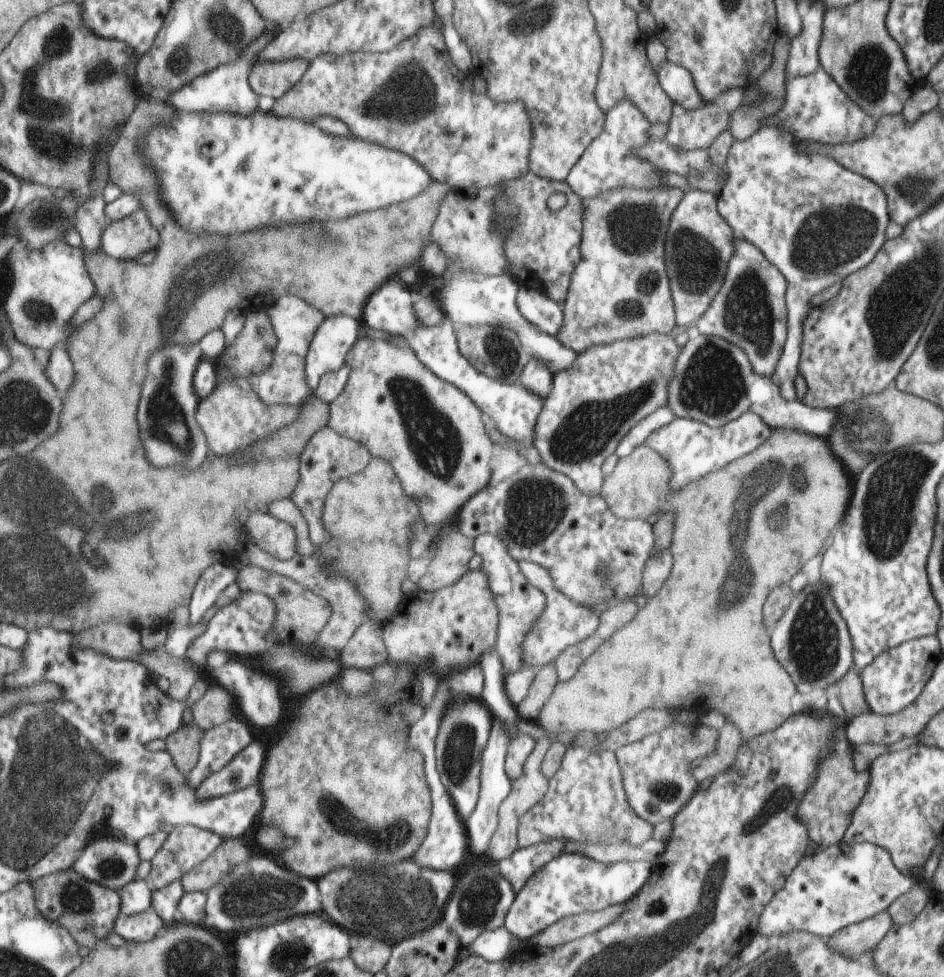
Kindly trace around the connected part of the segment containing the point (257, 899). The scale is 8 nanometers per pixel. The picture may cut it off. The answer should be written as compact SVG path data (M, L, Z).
M296 873L296 884L282 882L282 886L278 886L276 878L270 880L272 882L268 884L266 878L256 878L256 876L246 876L242 880L228 877L217 887L209 890L208 916L205 925L220 932L242 933L272 926L300 915L325 914L319 881L309 877L302 878L298 873Z

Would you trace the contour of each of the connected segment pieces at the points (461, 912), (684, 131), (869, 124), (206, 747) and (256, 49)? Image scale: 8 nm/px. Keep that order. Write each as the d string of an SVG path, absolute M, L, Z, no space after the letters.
M496 863L472 864L458 878L458 892L454 892L454 900L449 900L450 908L446 908L444 922L450 932L456 932L460 944L470 947L481 936L482 932L498 930L505 926L505 920L516 902L516 890L506 877L498 872Z
M732 88L728 92L724 92L722 96L710 101L704 108L700 110L686 110L680 104L674 103L673 118L669 120L668 131L664 141L679 150L708 150L714 143L718 143L724 137L725 132L728 132L728 124L730 124L730 116L732 112L736 112L738 107L744 100L743 88Z
M820 66L812 75L786 80L784 106L770 118L762 120L760 128L776 126L793 133L798 140L812 140L825 145L852 144L874 134L876 121L862 112L840 88L836 81Z
M234 718L222 726L213 727L202 742L201 763L189 774L190 784L197 789L250 746L254 742L254 732L244 720Z
M282 24L278 25L278 28L280 30L268 29L267 32L264 32L252 46L246 48L246 52L238 60L234 60L234 62L228 64L222 64L216 70L208 72L204 76L198 76L193 84L188 84L188 86L172 92L168 96L168 104L177 108L179 112L186 113L206 113L224 110L224 112L234 112L238 116L254 116L256 112L260 112L262 110L260 96L254 92L250 78L252 71L258 64L258 56L287 29Z

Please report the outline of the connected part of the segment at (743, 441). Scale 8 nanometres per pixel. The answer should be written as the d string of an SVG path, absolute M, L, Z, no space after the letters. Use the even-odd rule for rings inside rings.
M753 412L744 414L720 428L710 428L710 425L694 419L675 417L666 426L652 432L645 444L656 449L673 466L673 488L682 490L702 476L716 472L726 464L754 452L760 444L764 445L774 434L777 434L776 431L770 428L758 413Z

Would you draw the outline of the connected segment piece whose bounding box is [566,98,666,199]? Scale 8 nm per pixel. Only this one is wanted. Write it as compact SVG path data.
M620 100L612 111L607 112L605 119L605 130L593 141L592 146L581 156L580 162L570 171L566 180L570 188L582 199L602 195L604 192L613 191L616 188L665 188L664 178L659 168L654 168L654 164L640 160L634 156L634 148L641 148L650 134L650 121L633 103L633 101Z

